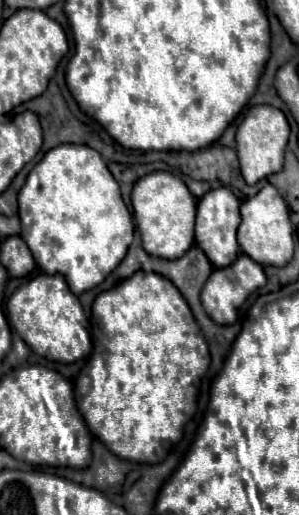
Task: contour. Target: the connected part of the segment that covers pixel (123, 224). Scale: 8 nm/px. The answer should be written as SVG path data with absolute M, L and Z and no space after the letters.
M57 145L31 169L19 191L21 237L27 241L37 267L47 275L63 275L75 295L99 285L125 257L135 225L129 209L121 199L121 191L109 173L101 155L87 145Z

